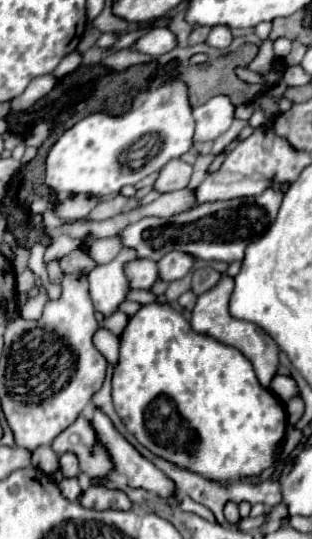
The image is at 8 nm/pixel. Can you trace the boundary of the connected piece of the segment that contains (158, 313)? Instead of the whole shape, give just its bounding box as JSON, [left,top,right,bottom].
[113,303,287,487]

